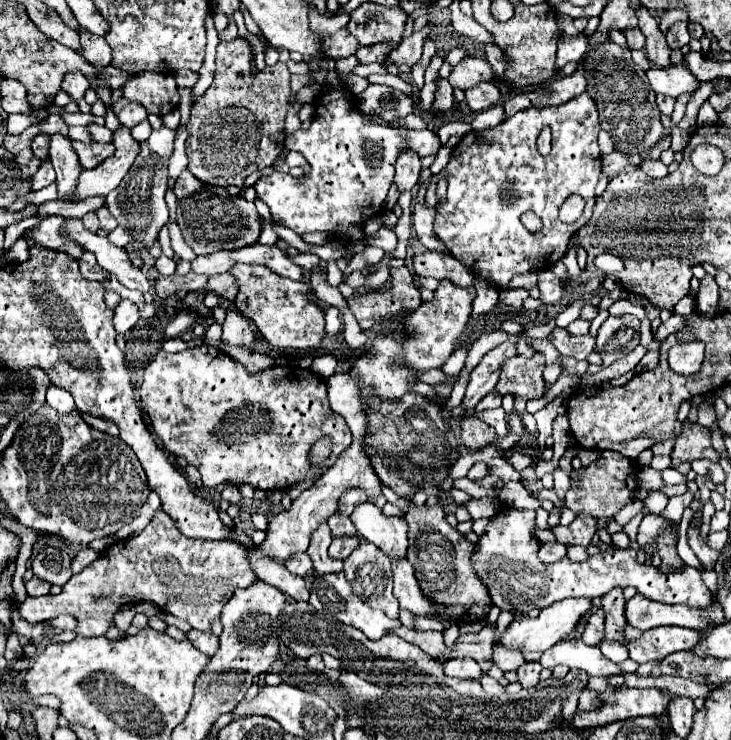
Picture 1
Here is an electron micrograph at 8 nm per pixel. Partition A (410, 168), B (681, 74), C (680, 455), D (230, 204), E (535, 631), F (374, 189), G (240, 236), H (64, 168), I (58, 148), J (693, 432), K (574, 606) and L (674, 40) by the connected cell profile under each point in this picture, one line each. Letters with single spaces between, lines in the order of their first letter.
A
B
C J
D G
E K
F
H I
L

